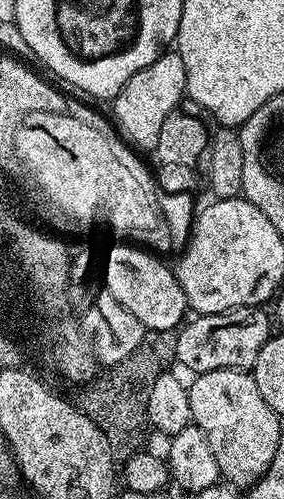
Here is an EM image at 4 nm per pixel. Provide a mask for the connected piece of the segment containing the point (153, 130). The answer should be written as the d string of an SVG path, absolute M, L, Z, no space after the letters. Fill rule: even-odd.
M176 51L162 52L159 59L155 59L147 67L137 69L135 75L131 75L112 98L113 117L121 128L120 136L134 150L152 151L155 143L159 143L159 130L163 127L163 119L171 115L171 111L185 96L183 59Z

